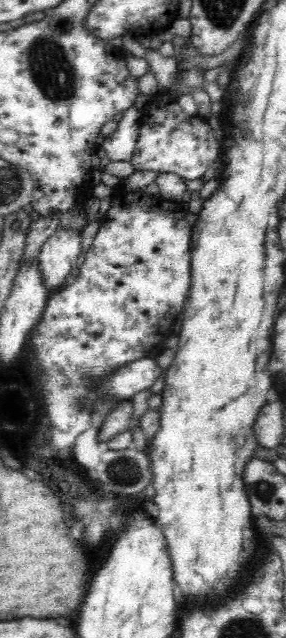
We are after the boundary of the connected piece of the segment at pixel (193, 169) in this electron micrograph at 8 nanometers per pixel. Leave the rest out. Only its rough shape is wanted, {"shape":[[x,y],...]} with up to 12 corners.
{"shape":[[149,97],[135,171],[198,179],[222,157],[216,125]]}

